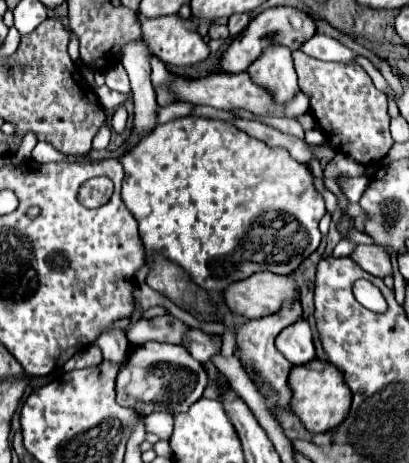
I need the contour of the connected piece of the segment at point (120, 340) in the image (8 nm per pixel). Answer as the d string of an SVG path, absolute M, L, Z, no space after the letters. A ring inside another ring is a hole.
M110 330L110 332L104 332L100 334L94 344L102 350L102 356L104 360L116 364L118 368L126 362L126 356L128 356L128 338L122 330Z

